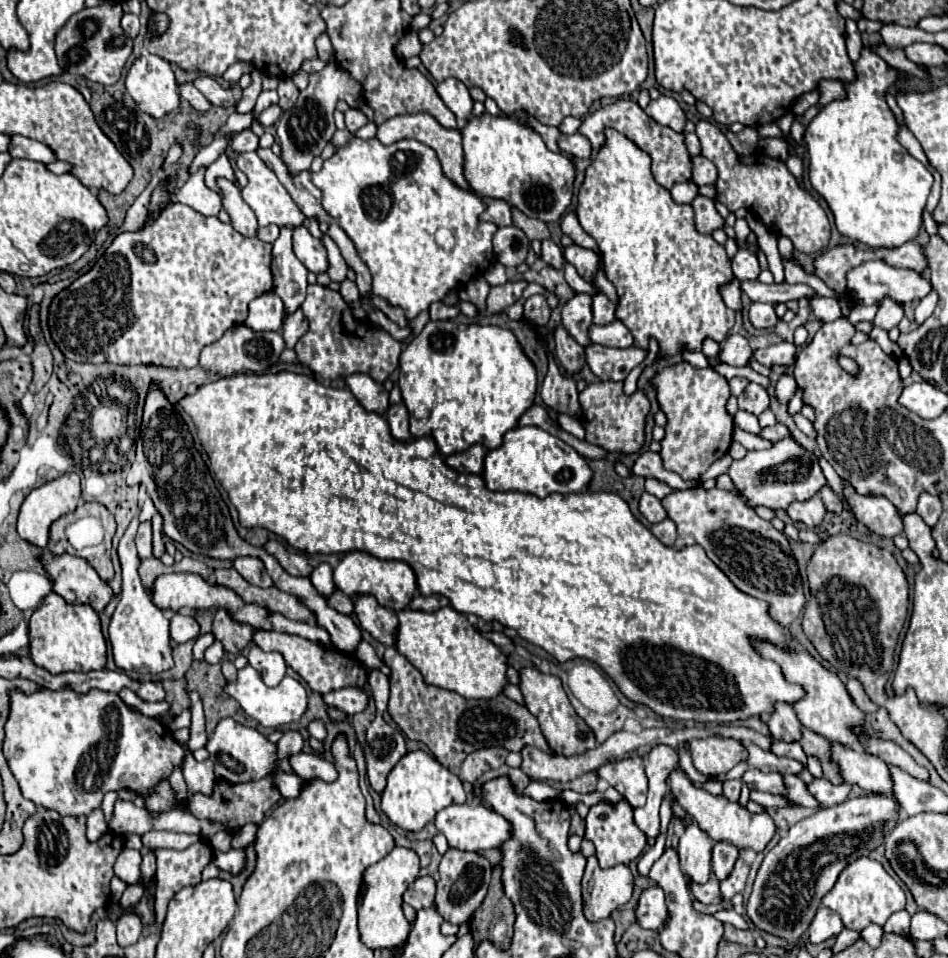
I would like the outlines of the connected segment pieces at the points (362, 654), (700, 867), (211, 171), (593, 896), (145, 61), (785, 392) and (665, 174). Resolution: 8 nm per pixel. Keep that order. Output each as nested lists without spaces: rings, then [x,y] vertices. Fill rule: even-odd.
[[[360,641],[360,643],[358,643],[356,657],[358,657],[366,667],[378,667],[384,675],[388,675],[388,673],[390,673],[390,669],[388,669],[380,659],[378,659],[378,655],[376,655],[374,647],[372,647],[368,641]]]
[[[688,825],[684,835],[680,837],[678,855],[680,855],[680,867],[682,871],[696,883],[706,883],[712,875],[712,841],[708,835],[696,825]]]
[[[222,153],[214,163],[210,163],[206,167],[206,187],[212,189],[212,191],[218,191],[218,177],[226,177],[228,181],[234,181],[234,185],[240,187],[226,153]]]
[[[588,857],[582,879],[584,917],[588,921],[600,921],[604,917],[610,917],[614,909],[630,901],[632,887],[632,873],[626,865],[600,869],[596,857]]]
[[[142,53],[132,63],[126,75],[126,89],[140,109],[156,119],[178,109],[180,103],[180,87],[170,63],[152,53]]]
[[[782,375],[782,377],[778,379],[778,383],[776,383],[776,397],[778,397],[778,401],[780,401],[780,403],[788,403],[788,401],[792,399],[796,387],[798,387],[798,385],[796,385],[794,377]]]
[[[620,99],[612,105],[606,105],[594,113],[586,115],[578,131],[590,139],[592,149],[600,149],[604,143],[604,133],[602,133],[604,127],[612,127],[612,129],[620,131],[622,135],[626,135],[630,141],[634,141],[642,151],[646,151],[652,157],[652,175],[654,175],[656,183],[660,183],[664,189],[672,189],[676,183],[692,179],[692,159],[684,145],[684,133],[676,133],[670,127],[658,125],[654,119],[650,119],[640,109],[640,105],[636,101]]]

